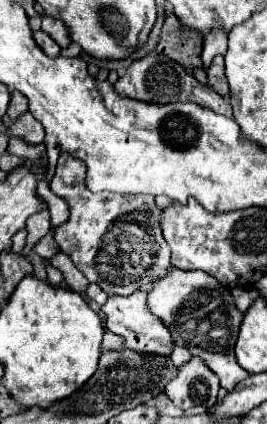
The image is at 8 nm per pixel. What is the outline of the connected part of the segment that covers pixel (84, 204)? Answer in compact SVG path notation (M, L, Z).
M62 153L56 165L56 173L50 181L50 189L62 197L70 207L70 217L64 225L56 227L54 239L62 253L66 253L74 265L88 277L88 281L98 283L108 295L130 295L140 285L152 283L166 275L170 265L170 249L164 243L160 231L160 209L154 205L150 195L118 195L118 193L92 193L84 185L84 163L68 153Z

